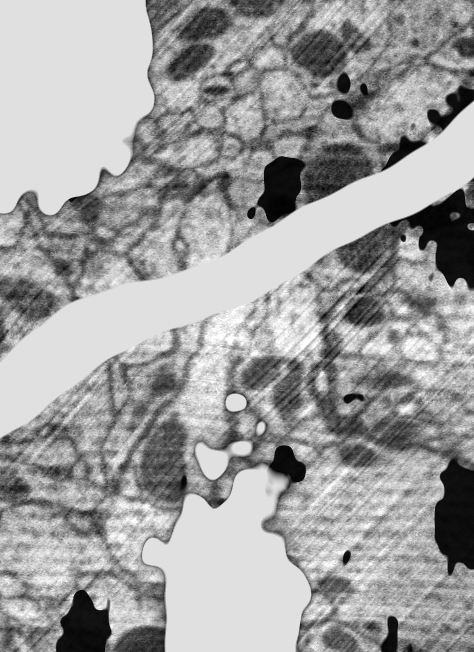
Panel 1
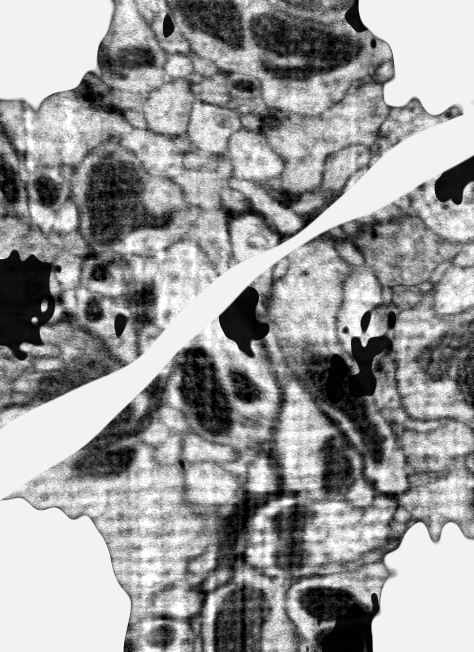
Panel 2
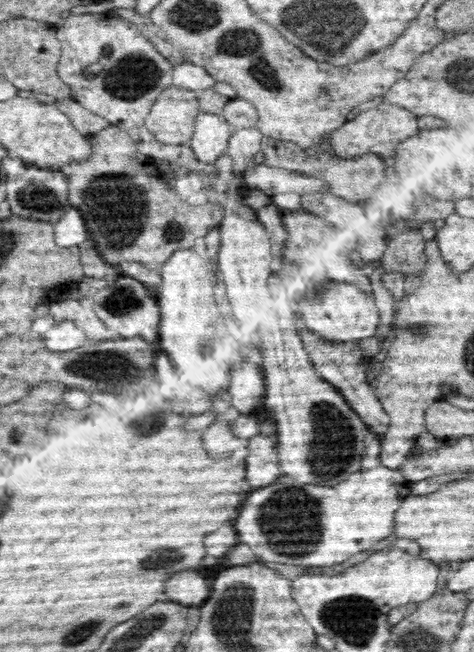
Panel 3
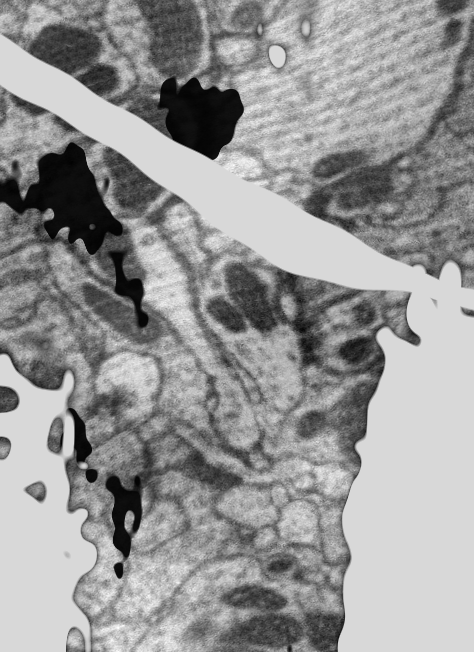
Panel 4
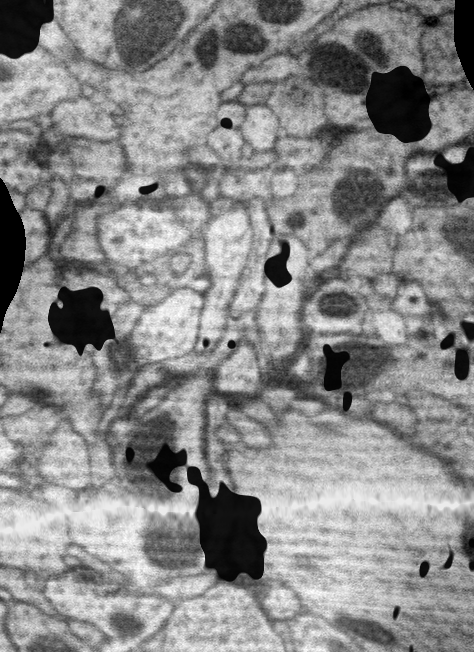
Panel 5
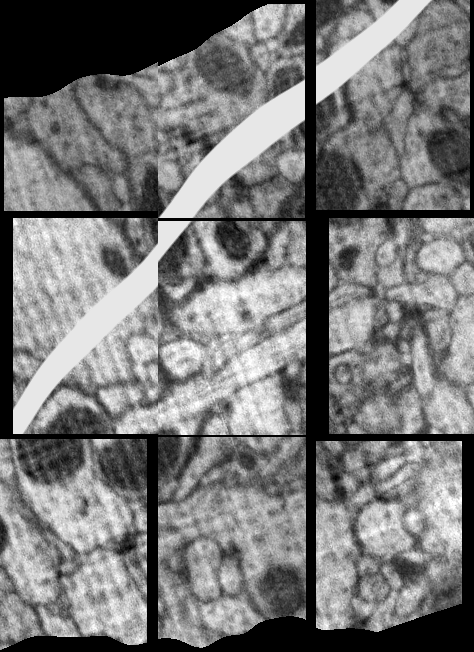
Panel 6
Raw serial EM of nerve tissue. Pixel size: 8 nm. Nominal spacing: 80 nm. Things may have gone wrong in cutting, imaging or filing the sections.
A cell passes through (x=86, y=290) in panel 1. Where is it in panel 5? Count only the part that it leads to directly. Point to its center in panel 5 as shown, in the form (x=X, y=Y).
(x=170, y=329)

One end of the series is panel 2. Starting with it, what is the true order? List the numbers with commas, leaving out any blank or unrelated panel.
2, 4, 1, 3, 6, 5

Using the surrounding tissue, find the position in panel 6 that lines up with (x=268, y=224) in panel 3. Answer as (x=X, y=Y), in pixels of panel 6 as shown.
(x=374, y=339)

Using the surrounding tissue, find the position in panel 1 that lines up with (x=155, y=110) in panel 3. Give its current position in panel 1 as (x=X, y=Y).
(x=299, y=87)

